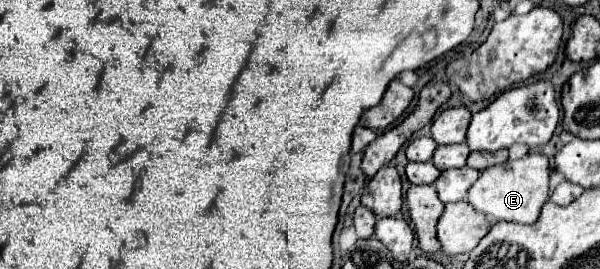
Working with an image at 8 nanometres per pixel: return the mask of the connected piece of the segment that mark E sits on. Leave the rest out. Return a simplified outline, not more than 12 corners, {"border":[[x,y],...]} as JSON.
{"border":[[534,153],[488,167],[468,203],[492,221],[534,223],[550,163]]}

